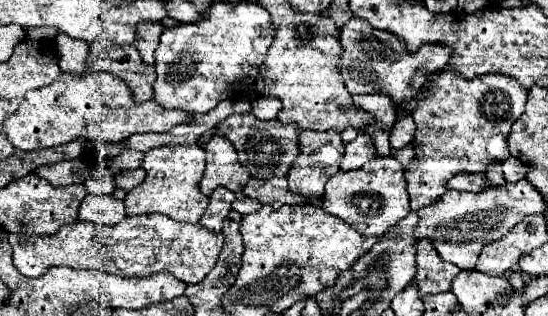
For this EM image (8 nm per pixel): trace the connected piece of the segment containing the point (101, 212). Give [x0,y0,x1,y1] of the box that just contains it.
[79,194,125,224]

